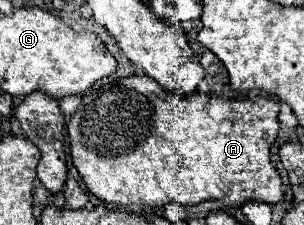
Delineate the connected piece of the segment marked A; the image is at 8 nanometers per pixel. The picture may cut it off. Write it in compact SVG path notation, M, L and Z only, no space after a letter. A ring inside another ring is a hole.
M129 76L115 82L99 82L85 96L81 110L77 110L67 126L71 140L73 166L81 174L85 186L99 200L119 208L149 206L159 208L169 202L201 204L205 200L221 200L227 206L239 208L245 202L279 204L283 198L281 176L271 166L271 144L279 132L279 102L267 96L255 98L211 98L199 92L191 96L177 96L159 88L149 76ZM131 94L145 98L131 102Z

